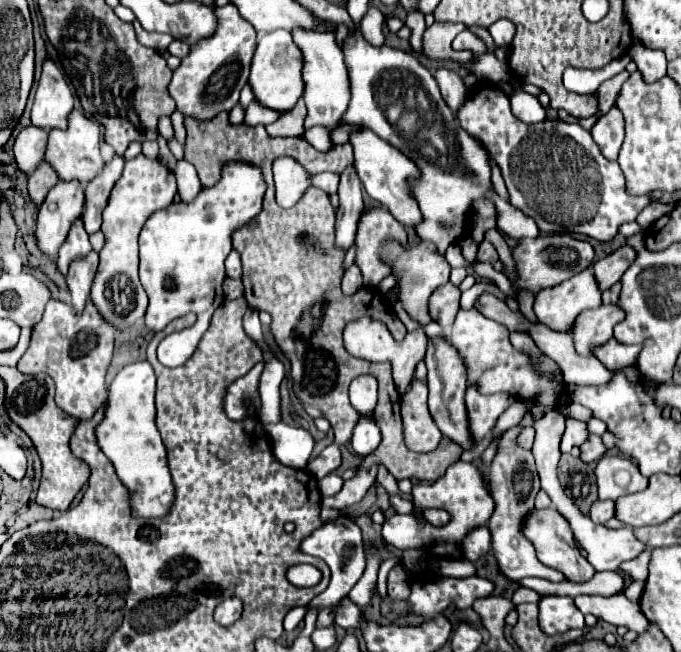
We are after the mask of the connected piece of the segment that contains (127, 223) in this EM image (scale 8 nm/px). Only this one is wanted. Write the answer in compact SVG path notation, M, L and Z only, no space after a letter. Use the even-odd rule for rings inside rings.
M142 154L126 162L120 180L114 184L108 206L104 210L102 232L106 236L106 244L102 248L102 260L92 284L92 302L96 304L100 316L104 316L104 320L108 320L108 324L118 330L132 326L138 318L144 316L148 306L148 296L144 294L144 288L138 280L138 234L142 230L142 224L148 220L148 216L152 216L152 212L168 208L174 198L174 174L168 168L160 166L156 160L148 160ZM120 276L126 276L128 280L118 280Z

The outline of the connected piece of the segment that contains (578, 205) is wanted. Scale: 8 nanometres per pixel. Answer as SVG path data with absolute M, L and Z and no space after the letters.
M480 84L478 90L468 96L466 104L458 112L458 122L466 132L476 136L486 146L486 150L500 166L512 206L532 216L540 232L544 234L584 234L594 240L606 242L616 236L618 226L622 222L636 220L642 208L650 204L648 196L628 196L628 192L624 190L624 176L620 172L618 162L610 162L602 156L600 148L596 146L588 130L580 128L580 124L566 124L560 120L524 124L512 114L508 96L494 84Z

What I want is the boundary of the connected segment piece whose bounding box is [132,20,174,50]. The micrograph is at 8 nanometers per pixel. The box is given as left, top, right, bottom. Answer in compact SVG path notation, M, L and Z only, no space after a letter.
M138 20L132 22L134 30L136 30L136 36L140 40L140 44L148 46L148 48L154 48L154 50L166 50L170 42L174 42L174 36L168 36L168 34L158 34L158 32L146 32Z

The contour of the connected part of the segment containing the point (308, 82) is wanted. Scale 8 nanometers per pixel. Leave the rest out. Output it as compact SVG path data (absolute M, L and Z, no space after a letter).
M294 28L292 38L302 52L302 80L304 80L304 100L308 106L306 128L312 126L336 126L350 102L350 82L344 64L344 52L336 46L334 32L304 32L304 28Z

